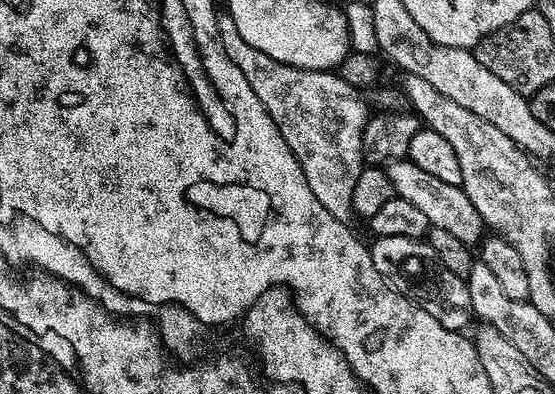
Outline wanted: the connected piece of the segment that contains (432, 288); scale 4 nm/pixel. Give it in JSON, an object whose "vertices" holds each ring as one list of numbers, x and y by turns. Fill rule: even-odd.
{"vertices":[[375,237,370,242,369,248,373,267,377,267,377,271,381,271,381,275,386,277,395,289,411,298,425,311,429,311,429,315,433,315,433,319,437,319,441,327,452,331,463,331,466,330,466,325,473,321,475,311,466,280,453,275,453,271,449,271,449,267,441,263,437,251,433,251,433,247,426,240]]}

